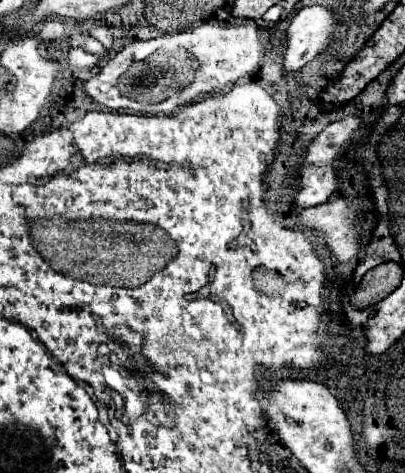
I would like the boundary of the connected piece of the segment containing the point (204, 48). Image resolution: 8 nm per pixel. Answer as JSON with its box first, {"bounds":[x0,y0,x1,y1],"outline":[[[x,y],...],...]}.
{"bounds":[84,25,264,115],"outline":[[[210,25],[192,27],[180,33],[168,33],[150,41],[134,41],[126,45],[120,53],[110,59],[98,75],[86,81],[84,91],[96,103],[110,109],[132,109],[146,115],[176,113],[182,105],[188,105],[192,99],[200,99],[214,89],[222,89],[228,83],[238,81],[244,75],[250,75],[258,69],[260,57],[264,55],[264,45],[258,41],[258,29],[250,25],[230,27],[230,25]]]}

